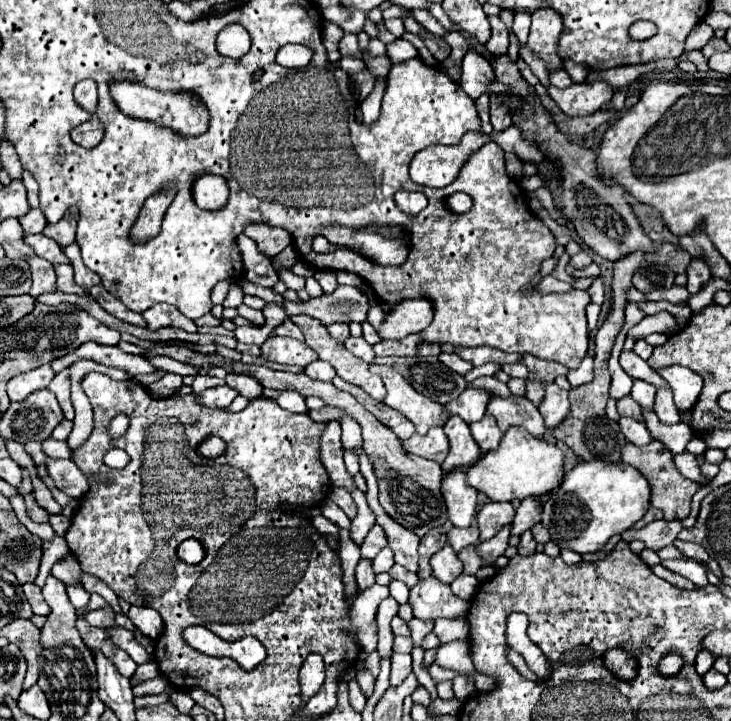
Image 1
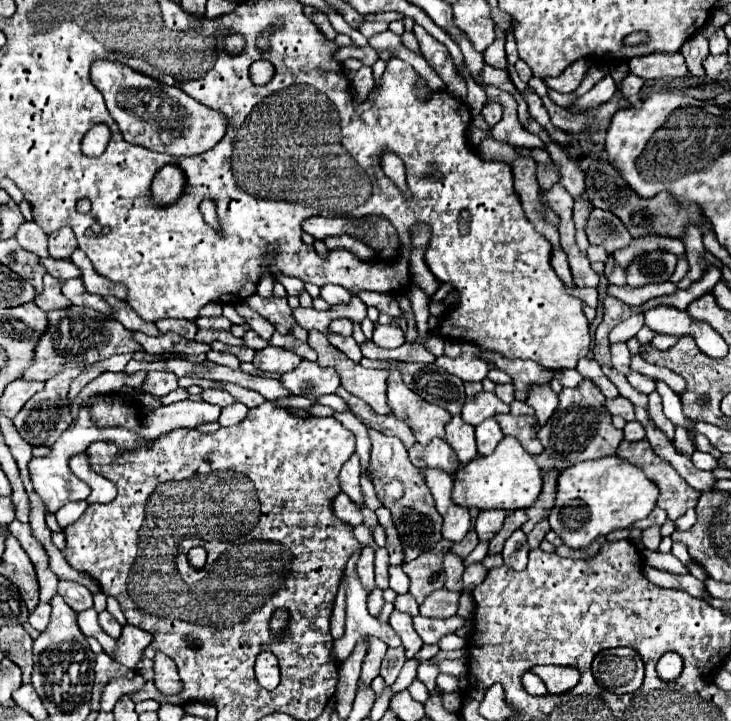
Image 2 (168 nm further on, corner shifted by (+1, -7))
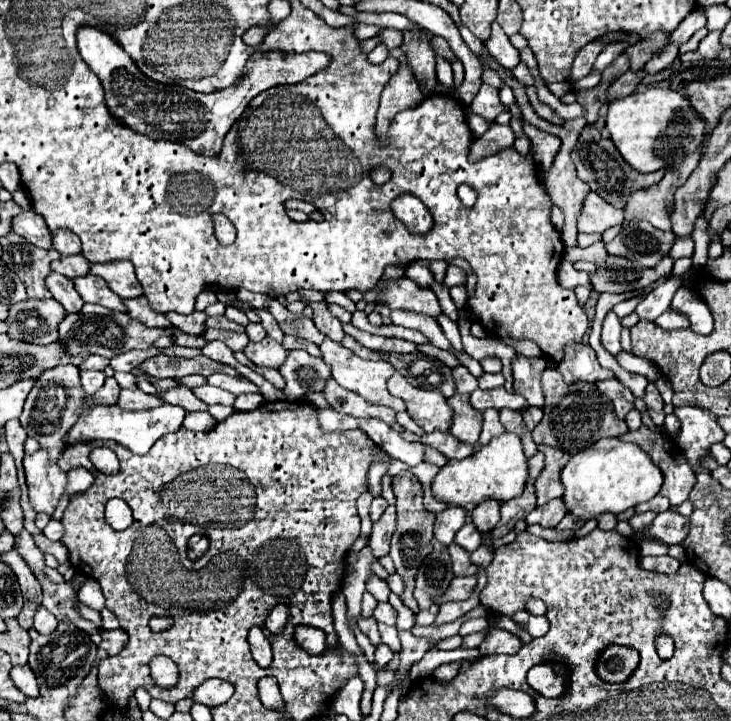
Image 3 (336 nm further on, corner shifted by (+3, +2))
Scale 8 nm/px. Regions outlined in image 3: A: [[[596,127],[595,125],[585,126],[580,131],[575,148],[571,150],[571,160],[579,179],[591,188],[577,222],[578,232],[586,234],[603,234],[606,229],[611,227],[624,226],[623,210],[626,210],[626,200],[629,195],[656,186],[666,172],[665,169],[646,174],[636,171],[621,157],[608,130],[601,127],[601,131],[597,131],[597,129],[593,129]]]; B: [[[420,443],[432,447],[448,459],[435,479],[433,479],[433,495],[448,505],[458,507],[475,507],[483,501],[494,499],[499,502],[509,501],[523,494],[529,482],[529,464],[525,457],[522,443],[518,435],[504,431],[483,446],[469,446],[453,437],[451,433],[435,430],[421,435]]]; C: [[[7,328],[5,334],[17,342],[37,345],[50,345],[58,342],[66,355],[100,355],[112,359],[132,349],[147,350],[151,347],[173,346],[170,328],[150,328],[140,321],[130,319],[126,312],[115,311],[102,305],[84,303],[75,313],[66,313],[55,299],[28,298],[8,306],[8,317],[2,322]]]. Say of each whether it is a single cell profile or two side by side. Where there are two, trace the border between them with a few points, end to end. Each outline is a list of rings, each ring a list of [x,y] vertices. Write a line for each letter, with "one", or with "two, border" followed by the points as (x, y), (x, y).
A: two, border (591, 192), (596, 192), (604, 200), (622, 210)
B: two, border (475, 447), (464, 458), (448, 460)
C: two, border (66, 313), (57, 326), (58, 341)

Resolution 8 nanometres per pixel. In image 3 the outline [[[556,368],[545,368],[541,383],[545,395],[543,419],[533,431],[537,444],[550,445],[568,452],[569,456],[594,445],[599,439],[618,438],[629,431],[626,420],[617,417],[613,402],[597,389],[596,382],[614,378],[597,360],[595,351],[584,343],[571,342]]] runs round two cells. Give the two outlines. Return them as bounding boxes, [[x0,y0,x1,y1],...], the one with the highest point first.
[[556,342,614,383],[533,368,629,456]]

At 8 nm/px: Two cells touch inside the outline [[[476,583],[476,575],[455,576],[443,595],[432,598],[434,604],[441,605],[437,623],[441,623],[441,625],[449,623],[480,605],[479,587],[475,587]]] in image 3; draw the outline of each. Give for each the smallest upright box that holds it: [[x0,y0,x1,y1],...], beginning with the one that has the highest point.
[[432,575,477,605],[437,587,479,623]]

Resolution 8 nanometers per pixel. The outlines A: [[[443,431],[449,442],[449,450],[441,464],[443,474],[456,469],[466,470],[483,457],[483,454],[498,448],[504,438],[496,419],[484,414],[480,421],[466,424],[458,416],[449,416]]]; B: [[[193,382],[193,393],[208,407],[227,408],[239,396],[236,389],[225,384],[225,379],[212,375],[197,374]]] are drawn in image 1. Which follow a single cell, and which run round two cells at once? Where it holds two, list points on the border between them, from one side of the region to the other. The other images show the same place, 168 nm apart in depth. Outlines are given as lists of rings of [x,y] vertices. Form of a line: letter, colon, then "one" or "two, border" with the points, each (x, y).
A: two, border (469, 424), (470, 434), (482, 454)
B: two, border (224, 384), (210, 386), (196, 395)

